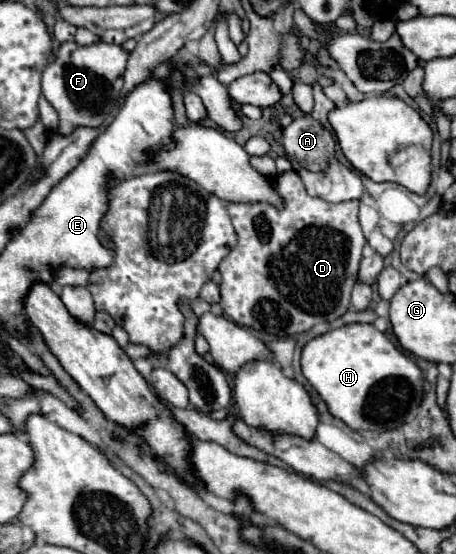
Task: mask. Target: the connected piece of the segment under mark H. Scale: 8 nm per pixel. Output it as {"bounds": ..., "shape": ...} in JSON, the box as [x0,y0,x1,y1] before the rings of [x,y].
{"bounds":[301,323,423,431],"shape":[[[369,323],[343,325],[311,339],[303,347],[301,369],[327,403],[329,413],[353,431],[395,429],[415,417],[423,399],[421,369]]]}

